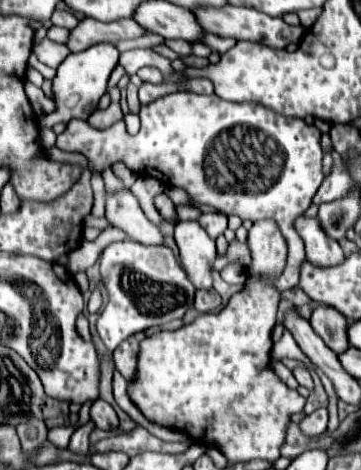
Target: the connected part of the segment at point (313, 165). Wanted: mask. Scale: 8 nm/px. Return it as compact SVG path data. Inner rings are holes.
M191 91L169 93L169 95L159 97L159 99L151 101L151 103L147 103L147 105L141 105L139 117L141 117L141 131L139 131L135 137L127 133L124 120L115 123L111 129L99 131L99 129L93 129L93 127L91 127L87 121L83 121L83 119L71 119L71 121L67 123L67 129L65 129L61 135L57 135L57 147L63 149L63 151L77 151L77 153L83 153L83 155L89 159L89 169L97 169L97 171L103 171L103 167L113 165L113 163L117 163L117 161L123 161L133 173L155 177L155 179L159 179L161 183L165 183L165 185L169 185L169 187L181 187L181 189L185 189L185 191L193 197L193 201L197 201L197 203L201 203L201 205L215 207L215 209L219 209L219 211L223 211L223 213L227 213L227 215L237 215L237 217L241 217L241 219L251 219L251 221L275 219L277 225L279 225L279 229L281 229L281 233L283 233L283 237L287 239L287 245L289 245L289 263L287 263L285 271L283 271L281 275L277 275L277 277L275 277L273 281L269 281L269 283L271 283L277 291L281 291L281 293L287 291L287 289L293 289L293 287L299 283L299 265L301 265L303 259L305 259L303 241L301 241L301 237L295 233L293 221L309 209L309 205L311 205L311 201L313 201L313 197L315 197L315 193L317 193L317 189L319 189L319 185L321 185L321 181L323 181L323 177L325 177L325 175L323 175L323 161L321 161L321 159L323 159L323 153L321 153L321 145L319 145L321 131L319 131L317 127L313 127L313 125L307 125L303 119L287 119L287 117L283 117L283 115L275 115L275 111L271 111L271 109L267 109L267 107L263 107L263 105L257 105L257 103L243 103L243 105L241 105L241 103L229 103L229 101L219 99L217 95L211 95L211 97L209 97L209 95L197 95L197 93L191 93Z

